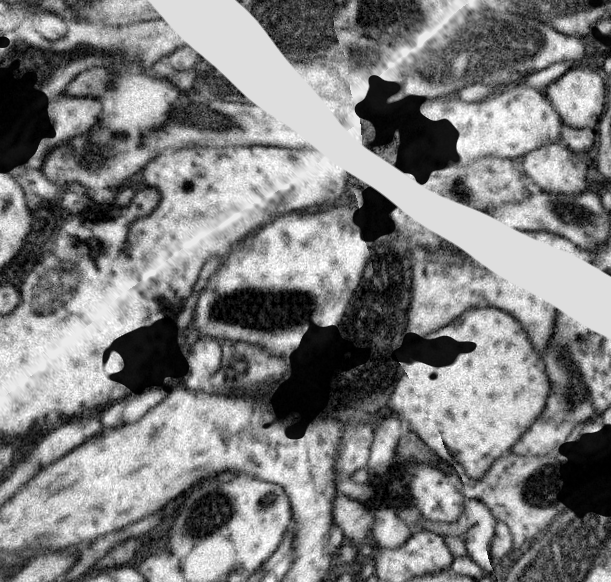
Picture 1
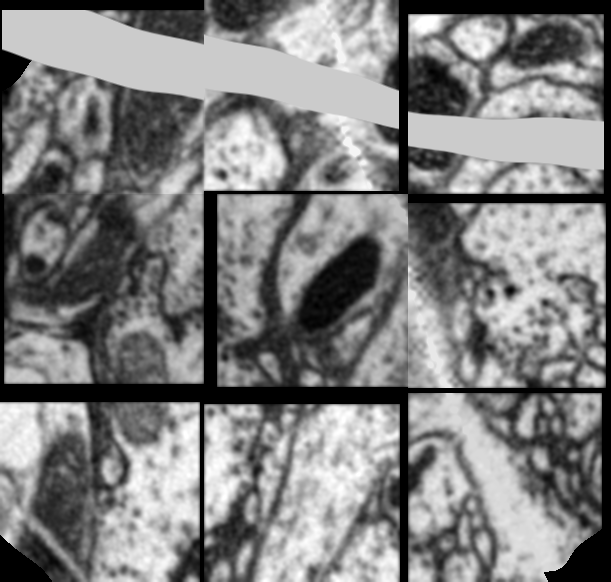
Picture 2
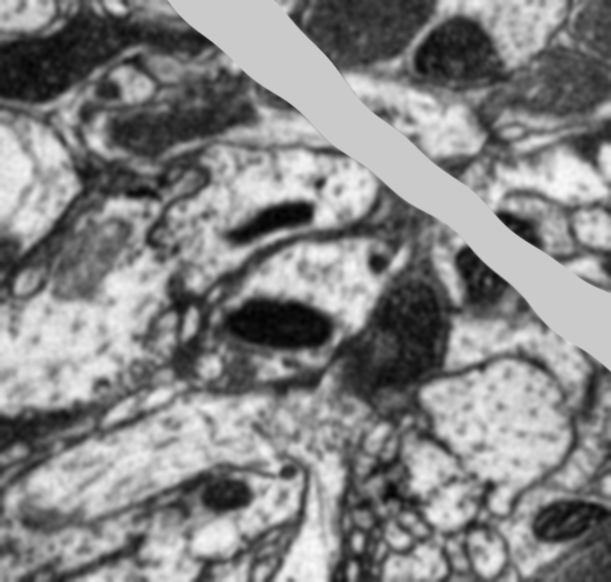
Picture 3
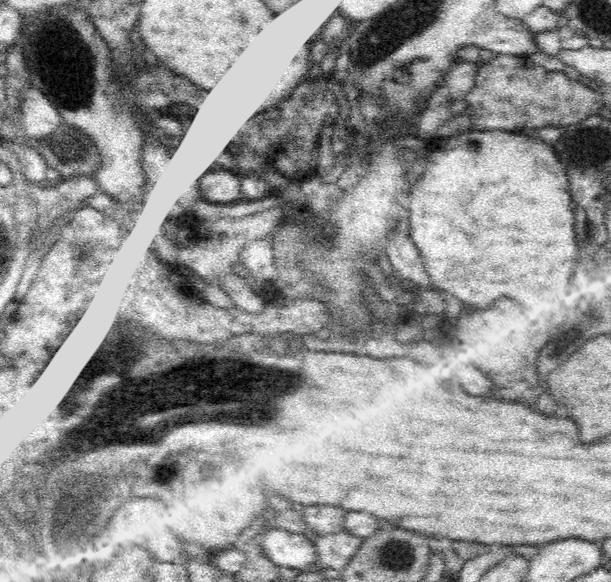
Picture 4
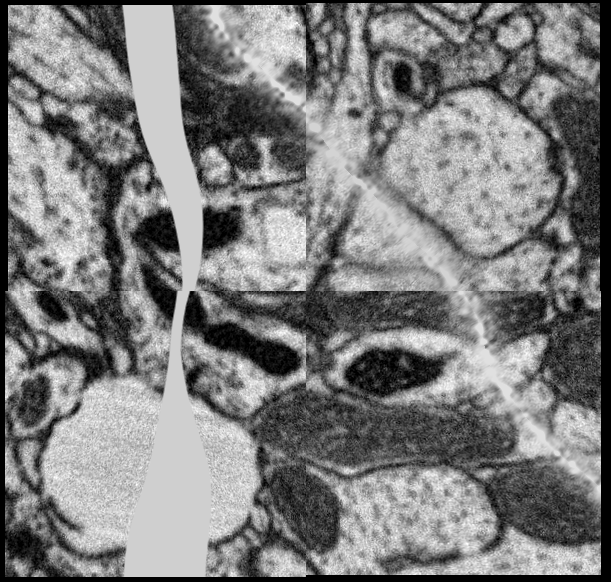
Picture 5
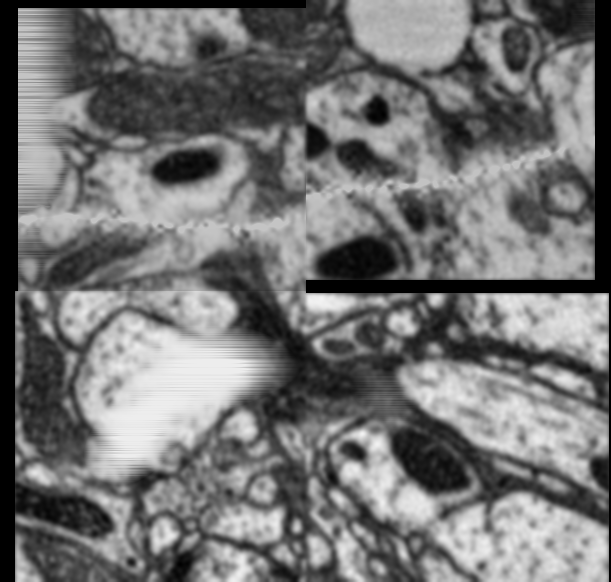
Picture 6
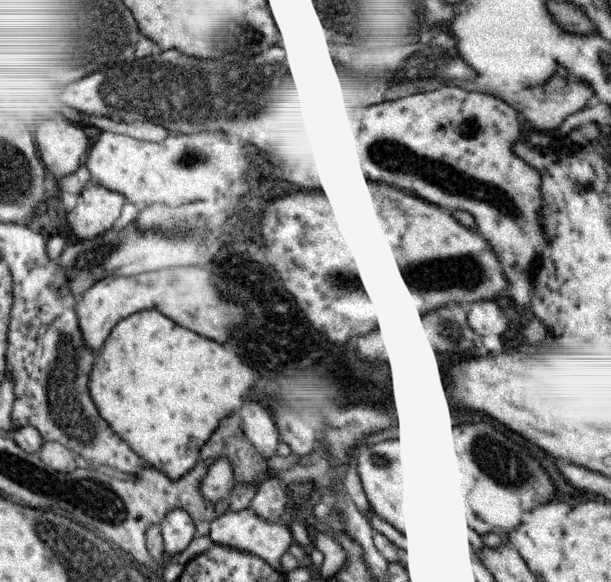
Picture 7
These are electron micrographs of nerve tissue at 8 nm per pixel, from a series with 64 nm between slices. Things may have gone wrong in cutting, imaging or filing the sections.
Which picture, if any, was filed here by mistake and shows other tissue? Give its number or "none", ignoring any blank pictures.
4

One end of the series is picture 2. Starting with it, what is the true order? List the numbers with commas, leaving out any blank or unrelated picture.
2, 3, 1, 7, 6, 5

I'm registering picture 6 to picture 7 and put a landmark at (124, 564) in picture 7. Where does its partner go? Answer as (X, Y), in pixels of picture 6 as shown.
(107, 572)

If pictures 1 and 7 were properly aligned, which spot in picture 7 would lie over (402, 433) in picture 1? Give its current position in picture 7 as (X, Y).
(235, 406)

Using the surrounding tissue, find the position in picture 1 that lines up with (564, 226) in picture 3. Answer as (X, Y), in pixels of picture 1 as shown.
(524, 176)

